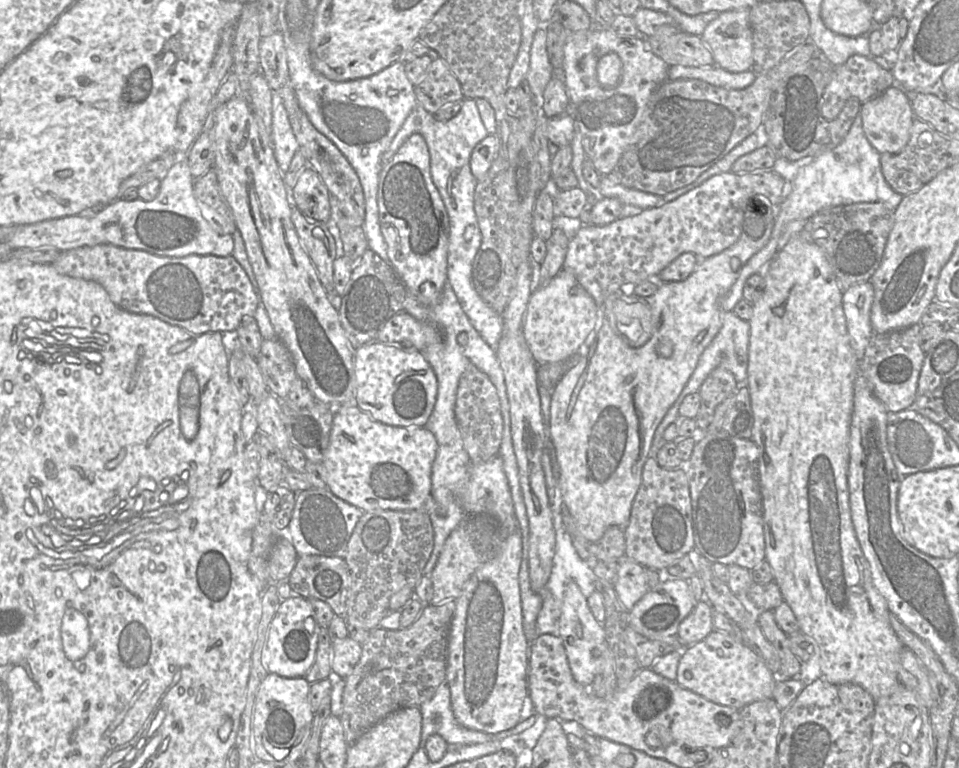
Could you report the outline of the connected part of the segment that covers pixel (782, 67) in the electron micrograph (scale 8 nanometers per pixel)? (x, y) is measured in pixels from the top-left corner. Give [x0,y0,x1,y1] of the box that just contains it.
[608,40,818,195]

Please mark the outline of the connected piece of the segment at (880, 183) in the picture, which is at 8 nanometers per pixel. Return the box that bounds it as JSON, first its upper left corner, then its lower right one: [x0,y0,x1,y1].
[721,113,903,311]

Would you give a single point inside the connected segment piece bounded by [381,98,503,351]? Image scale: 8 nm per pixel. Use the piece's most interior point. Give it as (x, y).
(450, 143)

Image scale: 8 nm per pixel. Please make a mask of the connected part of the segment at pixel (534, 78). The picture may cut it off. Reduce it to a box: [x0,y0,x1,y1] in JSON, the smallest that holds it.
[526,26,554,121]

